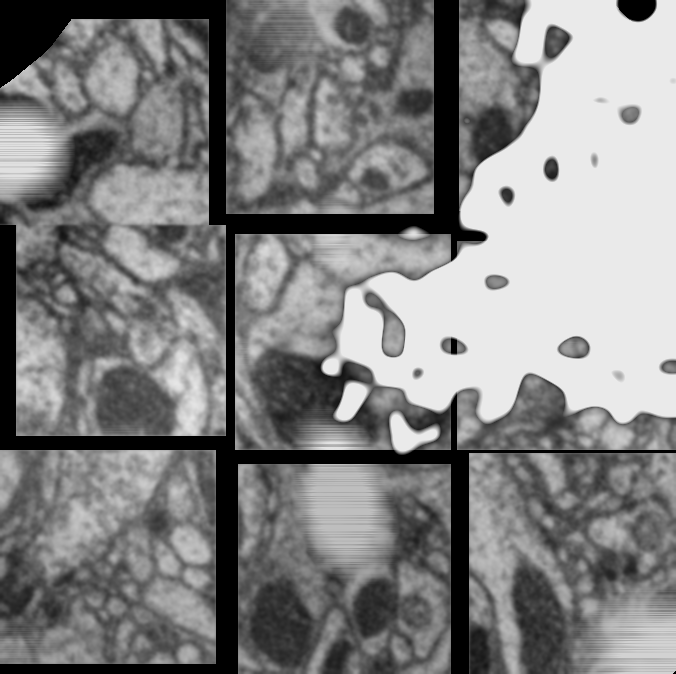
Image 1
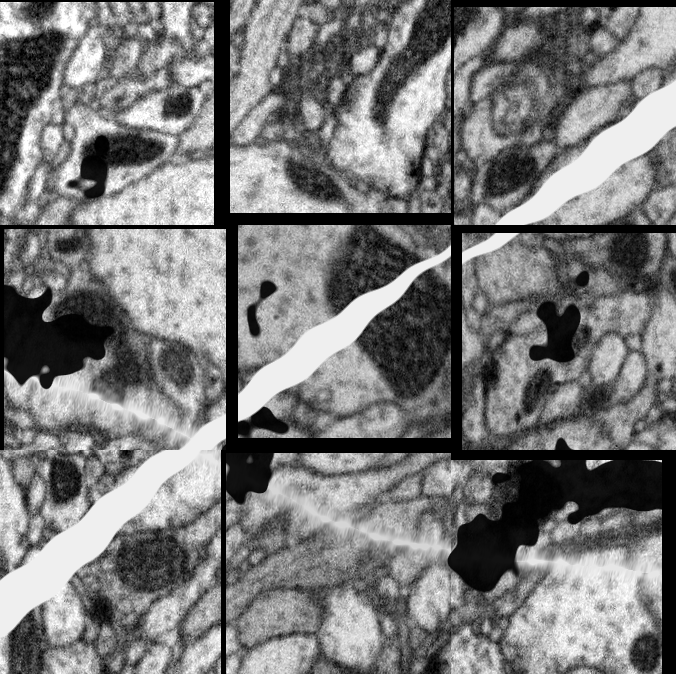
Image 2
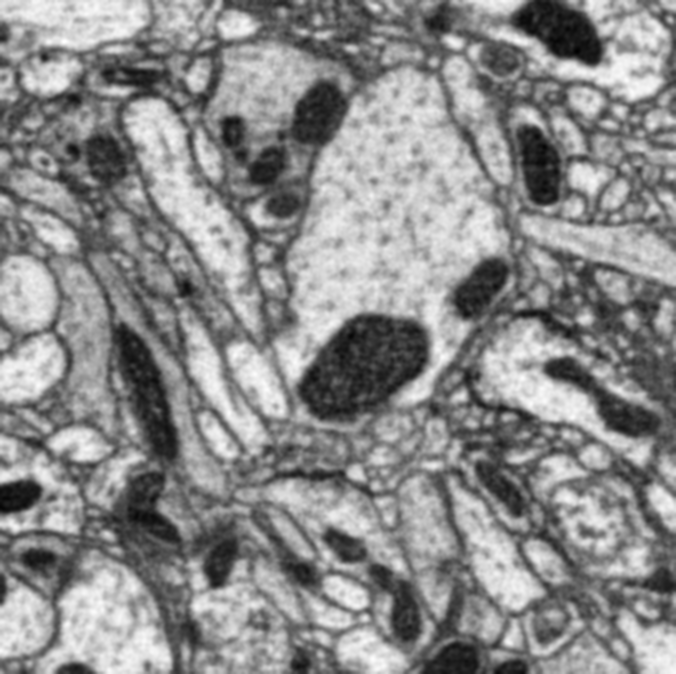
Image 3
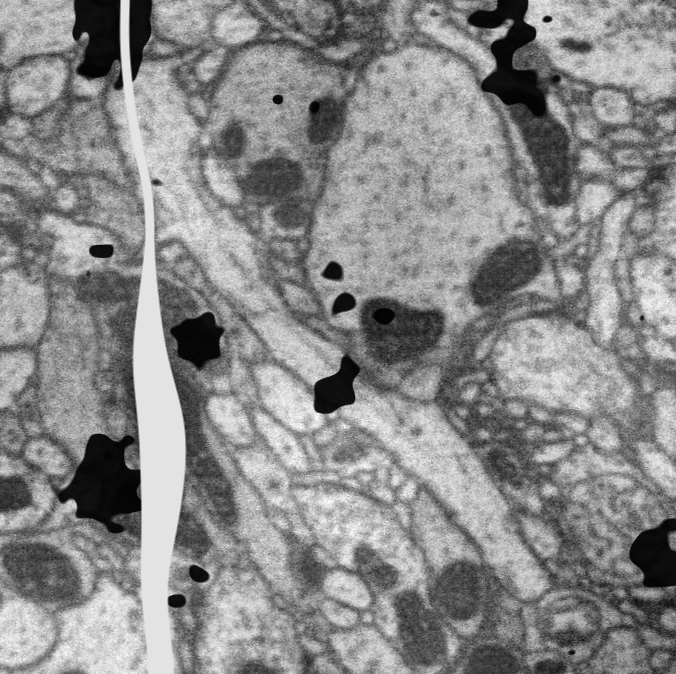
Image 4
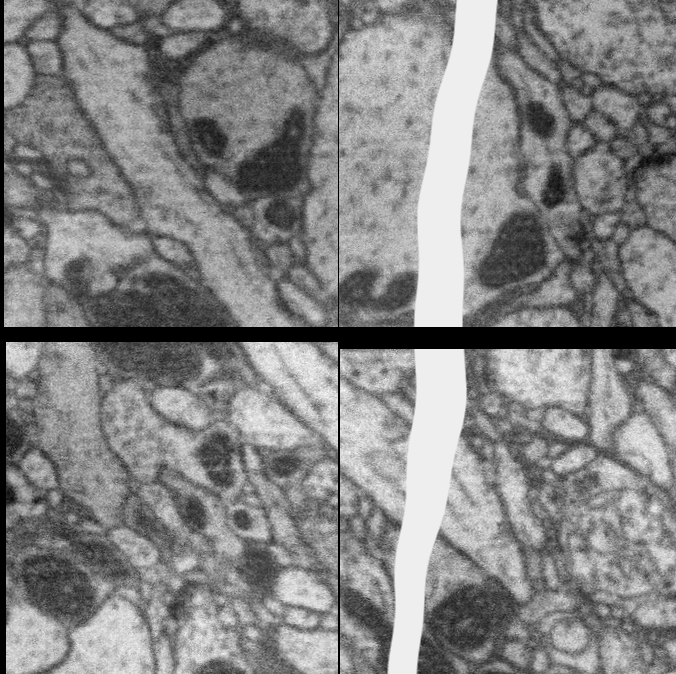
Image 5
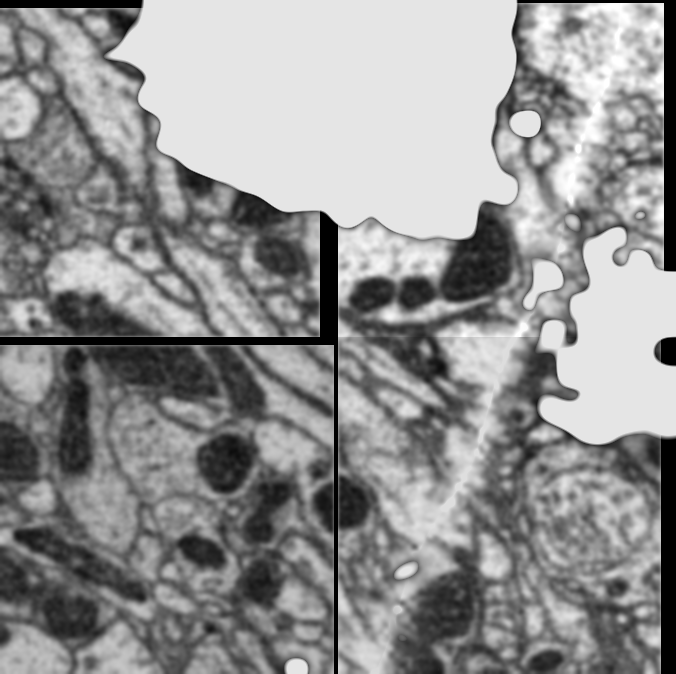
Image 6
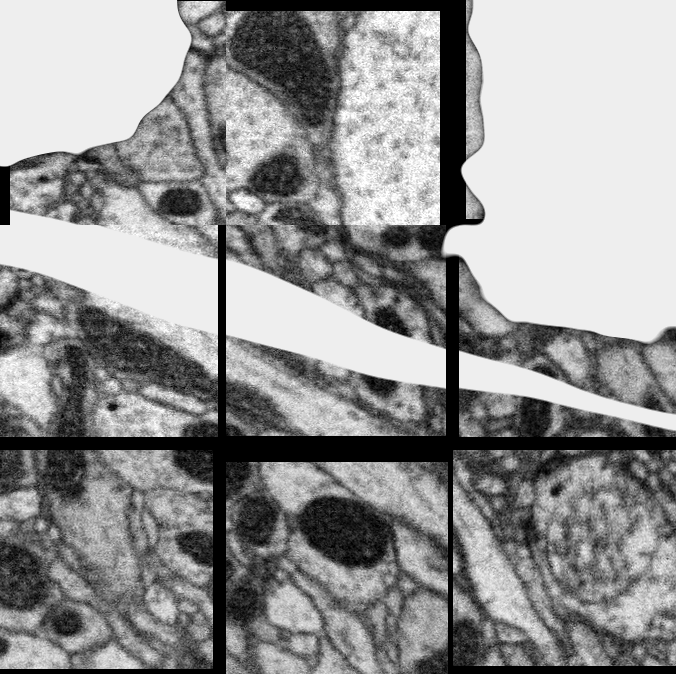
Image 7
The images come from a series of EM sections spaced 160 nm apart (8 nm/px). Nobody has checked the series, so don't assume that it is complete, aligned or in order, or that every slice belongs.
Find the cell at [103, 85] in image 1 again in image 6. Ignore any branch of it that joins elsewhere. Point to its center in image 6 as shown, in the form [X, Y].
[26, 367]

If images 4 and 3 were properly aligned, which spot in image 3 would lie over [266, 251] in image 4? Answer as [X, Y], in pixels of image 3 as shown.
[261, 251]

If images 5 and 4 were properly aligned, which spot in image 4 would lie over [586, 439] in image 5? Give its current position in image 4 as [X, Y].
[579, 423]

